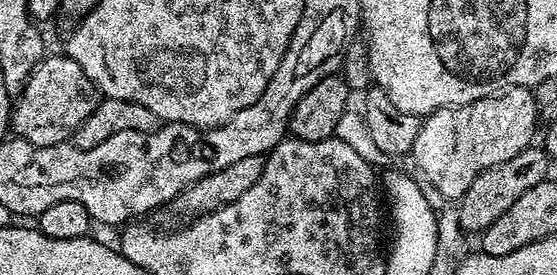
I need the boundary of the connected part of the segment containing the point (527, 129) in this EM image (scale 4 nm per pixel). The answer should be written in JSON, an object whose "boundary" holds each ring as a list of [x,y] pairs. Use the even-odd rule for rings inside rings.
{"boundary":[[[510,86],[500,94],[490,94],[488,98],[480,98],[468,102],[465,106],[444,106],[428,115],[419,128],[419,136],[415,136],[415,144],[411,158],[417,161],[421,174],[445,198],[460,200],[471,188],[471,180],[482,174],[484,170],[500,168],[511,156],[519,156],[527,147],[534,145],[533,133],[539,127],[539,105],[534,98],[534,91],[528,86]]]}

